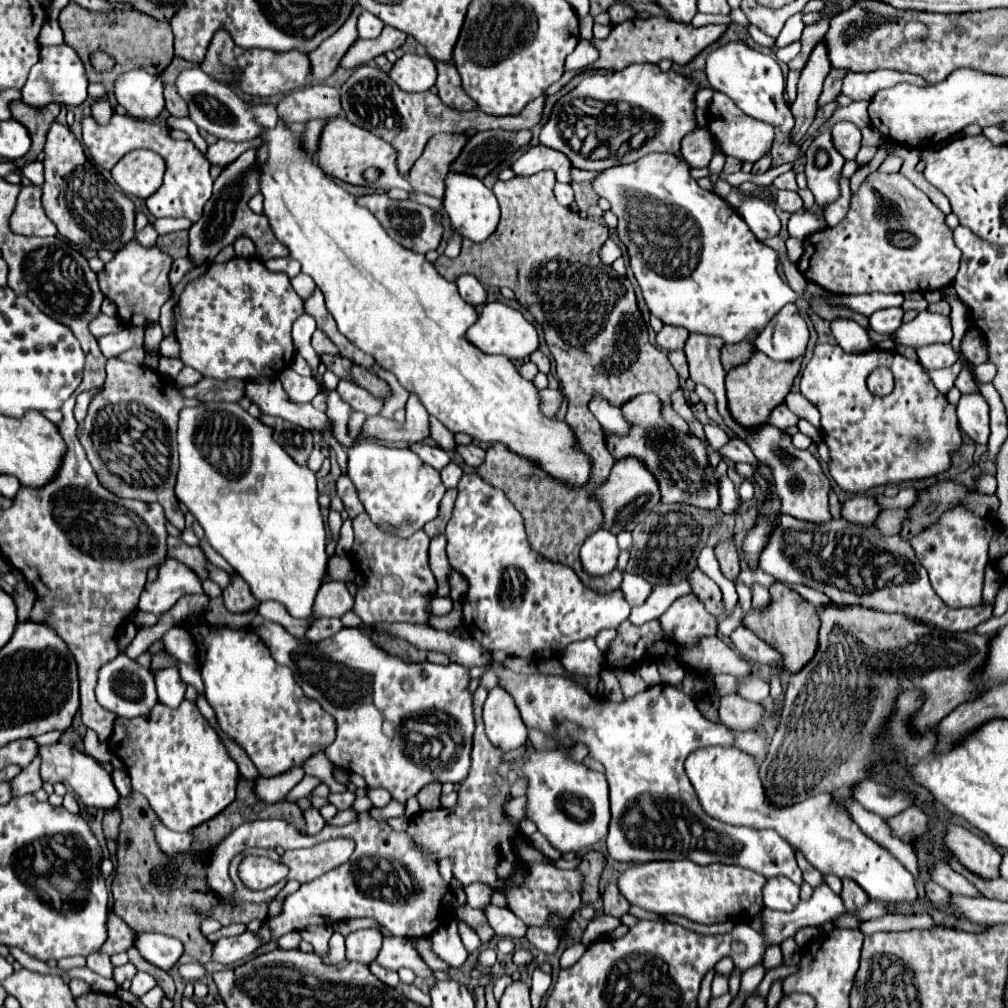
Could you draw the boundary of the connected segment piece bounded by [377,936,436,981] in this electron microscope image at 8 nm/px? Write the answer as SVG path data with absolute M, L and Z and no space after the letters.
M384 937L377 962L381 962L381 966L391 970L411 968L417 977L436 981L434 971L423 962L409 938Z

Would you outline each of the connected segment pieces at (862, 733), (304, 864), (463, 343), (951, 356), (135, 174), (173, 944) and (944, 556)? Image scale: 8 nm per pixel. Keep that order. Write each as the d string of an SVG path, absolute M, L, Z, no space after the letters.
M859 604L823 606L819 618L819 650L815 658L789 680L781 724L769 744L767 758L759 766L767 796L777 806L791 806L823 792L833 794L839 802L851 798L851 786L865 780L871 758L895 762L891 756L877 754L873 746L883 720L891 714L895 696L913 688L923 690L925 704L915 718L915 726L923 730L925 726L939 724L941 718L959 704L975 700L971 698L971 670L983 666L983 658L987 658L987 638L991 638L991 634L977 634L975 630L949 632L907 620L905 614L885 614Z
M337 838L337 840L321 842L311 850L291 850L283 854L277 854L275 850L271 850L267 854L269 858L289 866L287 878L293 878L299 882L311 882L323 876L325 872L345 864L351 858L353 848L355 848L355 842L347 838Z
M279 120L277 128L263 132L261 138L263 138L263 146L259 148L259 160L261 160L259 164L265 164L265 162L269 160L269 166L263 166L263 170L261 170L261 174L263 174L263 176L261 176L261 194L265 196L265 216L269 218L269 224L271 224L271 228L273 228L275 236L289 248L291 258L295 258L295 260L301 264L301 272L309 274L309 276L315 280L315 284L321 288L321 292L325 294L327 310L329 310L331 316L335 318L339 332L341 332L347 340L351 340L359 350L363 350L363 352L367 352L367 354L373 354L375 366L391 370L391 372L397 376L397 380L401 382L401 386L403 386L405 390L409 390L409 392L415 392L415 394L419 396L421 404L427 408L427 412L429 412L431 416L439 418L453 434L455 434L455 432L465 432L465 434L473 436L473 438L479 440L479 442L489 442L489 444L497 444L497 442L499 442L499 444L507 446L511 452L515 452L515 454L519 454L521 458L527 458L529 462L533 462L535 466L539 466L547 476L555 478L557 482L563 482L563 484L567 484L567 486L585 486L585 484L589 482L593 462L591 462L591 458L583 452L583 448L579 446L579 442L577 442L577 438L575 438L571 426L567 426L567 422L551 420L551 418L547 418L547 416L541 414L541 408L539 408L539 404L541 404L539 390L533 386L533 382L521 378L521 374L517 372L515 364L513 364L509 358L483 354L481 350L477 350L473 344L469 344L469 342L465 340L465 332L467 332L467 328L469 328L471 324L475 324L477 312L475 312L475 308L473 308L469 302L465 302L465 300L459 296L455 282L445 280L445 278L435 270L435 266L433 266L431 262L427 262L427 258L425 258L423 254L415 254L415 252L411 252L411 250L399 246L395 240L391 240L391 238L387 236L387 232L383 230L383 226L377 222L377 218L375 218L367 208L357 206L357 204L355 204L355 198L353 198L351 194L347 194L341 186L337 186L333 180L329 180L329 178L325 176L325 172L313 162L311 154L305 152L303 148L299 148L299 146L301 146L301 144L299 144L299 142L301 142L299 136L291 134L291 132L285 128L285 122L283 122L283 120Z
M931 344L931 346L923 346L917 350L919 354L919 362L925 368L949 368L955 362L963 362L963 368L967 368L971 372L973 366L961 358L961 354L951 346L951 344Z
M133 150L125 154L111 170L115 184L129 198L147 200L163 184L165 162L151 150Z
M135 934L135 948L147 962L161 970L169 970L183 954L183 944L177 938L163 934Z
M957 506L945 512L935 526L929 526L911 540L921 566L927 570L937 596L951 608L977 606L983 590L983 570L989 562L989 540L995 532L995 520L973 516L969 510Z

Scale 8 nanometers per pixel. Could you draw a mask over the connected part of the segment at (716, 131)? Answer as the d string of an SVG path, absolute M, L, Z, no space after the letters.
M715 92L713 100L709 104L709 132L713 134L717 146L721 148L723 154L733 156L741 162L757 162L763 154L767 154L771 150L771 142L775 136L773 126L759 122L759 120L751 118L749 114L743 114L743 110L739 110L739 106L721 92Z

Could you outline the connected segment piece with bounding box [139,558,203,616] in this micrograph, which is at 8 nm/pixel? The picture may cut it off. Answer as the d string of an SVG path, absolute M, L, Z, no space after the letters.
M167 558L159 566L157 580L145 584L139 600L139 610L161 616L169 608L173 608L183 594L201 594L201 590L201 578L193 570L177 560Z

